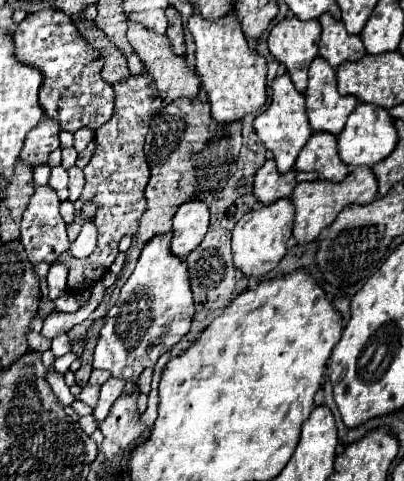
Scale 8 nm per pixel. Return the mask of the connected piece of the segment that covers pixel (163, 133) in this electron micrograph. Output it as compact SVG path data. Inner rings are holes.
M177 100L173 104L167 104L159 110L159 114L151 120L147 142L145 142L145 156L151 170L151 178L145 186L145 198L147 198L147 210L141 216L141 224L137 234L133 236L131 248L125 252L127 260L123 264L123 270L117 274L117 282L109 287L103 301L89 320L77 324L69 336L71 336L71 352L77 356L77 360L83 358L85 350L85 332L93 322L104 318L109 310L119 299L119 288L125 284L129 274L133 272L137 258L143 250L143 246L159 234L171 232L171 220L177 212L177 208L189 200L211 200L215 192L219 192L225 184L225 178L231 178L237 170L237 156L241 150L241 126L233 124L217 124L209 116L209 104L197 100ZM239 128L239 130L233 130ZM209 184L209 186L207 186Z

